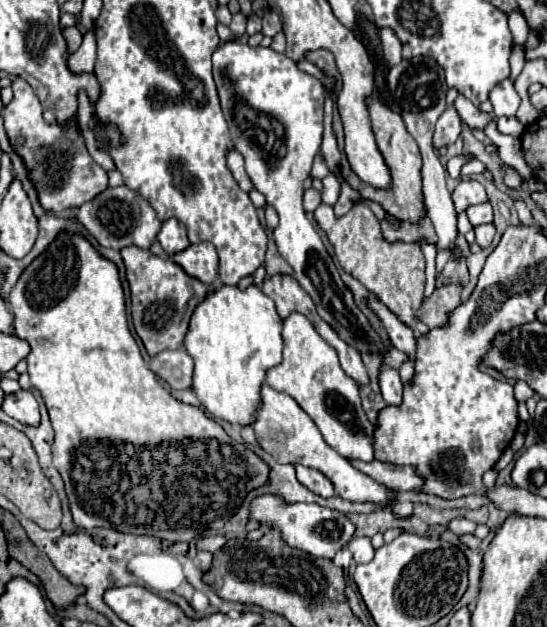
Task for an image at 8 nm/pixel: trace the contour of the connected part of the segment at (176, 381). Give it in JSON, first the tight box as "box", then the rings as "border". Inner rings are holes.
{"box":[150,346,194,390],"border":[[[180,346],[178,350],[162,350],[150,358],[150,370],[166,380],[172,390],[184,390],[192,386],[194,362],[188,352]]]}

